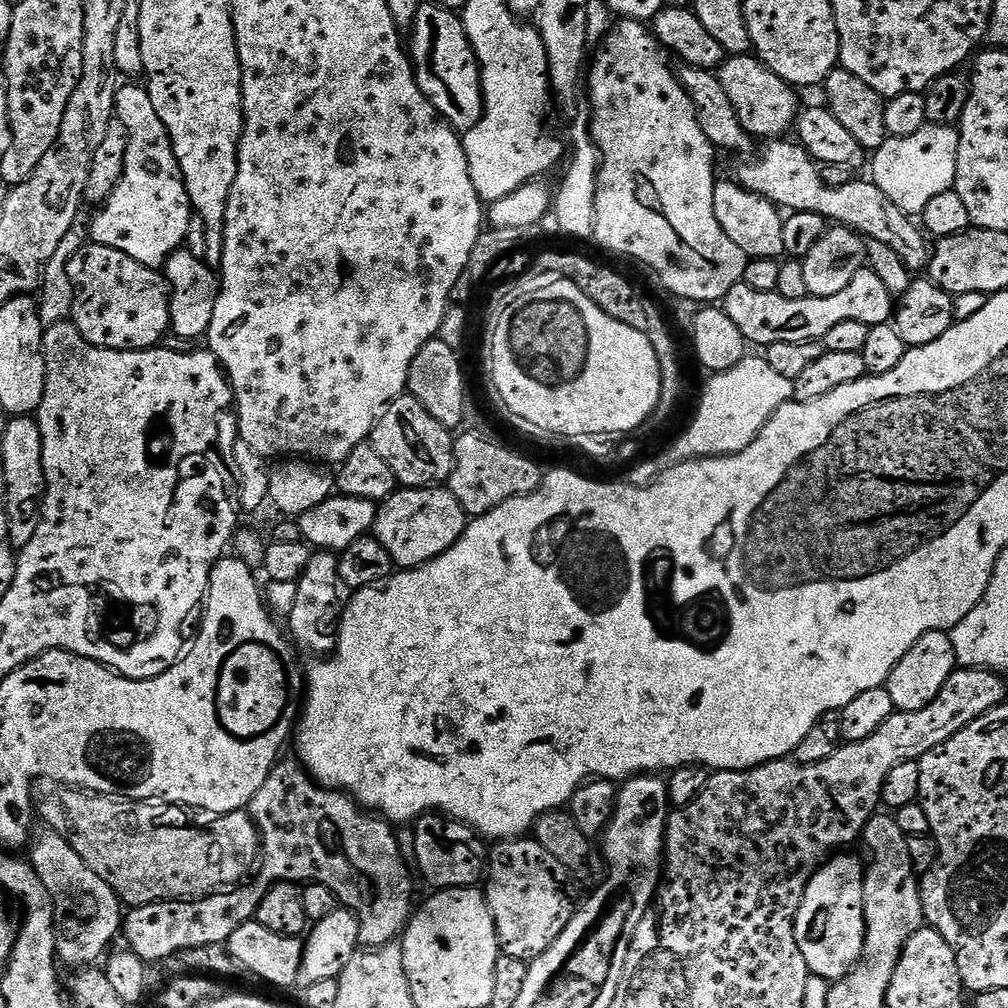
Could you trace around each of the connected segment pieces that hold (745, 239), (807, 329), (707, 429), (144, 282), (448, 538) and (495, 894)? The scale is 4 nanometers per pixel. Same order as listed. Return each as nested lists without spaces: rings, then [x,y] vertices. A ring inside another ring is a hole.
[[[717,179],[714,190],[714,218],[718,218],[718,226],[726,230],[726,238],[730,238],[730,242],[734,242],[734,246],[738,246],[738,250],[742,250],[745,256],[753,260],[784,256],[782,230],[785,217],[781,209],[765,196],[743,188],[735,179]]]
[[[865,266],[858,274],[849,276],[848,284],[833,296],[813,296],[806,298],[782,298],[780,292],[752,290],[743,282],[734,286],[722,301],[724,313],[742,330],[749,345],[767,346],[774,342],[810,342],[823,340],[824,335],[838,326],[838,322],[862,322],[866,325],[886,324],[894,316],[894,298],[886,290],[882,278]]]
[[[745,355],[738,366],[725,372],[715,373],[712,381],[700,396],[700,409],[692,420],[692,425],[672,444],[672,460],[694,460],[702,456],[728,456],[740,452],[766,426],[769,418],[779,408],[789,403],[794,396],[794,382],[782,378],[766,362],[763,355]]]
[[[91,242],[85,243],[70,258],[67,270],[70,289],[70,316],[78,330],[90,343],[99,348],[116,348],[120,352],[154,348],[161,343],[164,335],[169,335],[172,323],[172,306],[166,281],[157,269],[142,266],[134,262],[122,250],[102,246]]]
[[[447,486],[426,488],[401,487],[393,496],[379,501],[374,535],[396,564],[397,569],[417,568],[438,558],[462,538],[470,517],[462,502],[454,498]]]
[[[517,838],[495,845],[487,853],[482,891],[496,919],[503,955],[534,961],[566,930],[572,921],[574,903],[568,889],[570,875],[558,858],[544,849],[534,838]]]

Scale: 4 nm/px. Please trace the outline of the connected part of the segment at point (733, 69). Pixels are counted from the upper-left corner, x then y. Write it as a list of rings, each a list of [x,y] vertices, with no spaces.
[[[755,55],[728,56],[720,65],[718,75],[730,102],[734,102],[740,124],[753,137],[784,138],[795,129],[798,119],[797,89],[778,78],[778,74],[774,74],[774,70],[770,70]]]

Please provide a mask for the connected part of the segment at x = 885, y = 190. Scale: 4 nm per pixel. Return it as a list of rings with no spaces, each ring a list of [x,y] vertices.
[[[924,124],[922,130],[917,130],[916,133],[909,136],[893,136],[889,138],[881,148],[875,149],[873,158],[870,160],[870,168],[872,164],[872,173],[870,179],[872,183],[878,186],[878,190],[882,190],[882,194],[886,194],[886,198],[890,198],[890,202],[894,202],[894,206],[898,206],[898,210],[909,214],[922,214],[926,210],[926,202],[930,202],[930,198],[934,198],[943,192],[953,191],[956,183],[956,163],[958,162],[958,142],[960,141],[959,131],[951,124]]]

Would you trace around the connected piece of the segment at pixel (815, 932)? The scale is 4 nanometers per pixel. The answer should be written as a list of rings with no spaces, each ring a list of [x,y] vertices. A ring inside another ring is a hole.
[[[836,854],[827,862],[819,865],[808,889],[804,891],[804,901],[796,915],[796,937],[798,950],[802,950],[802,958],[806,958],[806,966],[813,977],[821,976],[827,982],[841,980],[856,967],[860,957],[864,955],[864,882],[866,868],[848,854]]]

